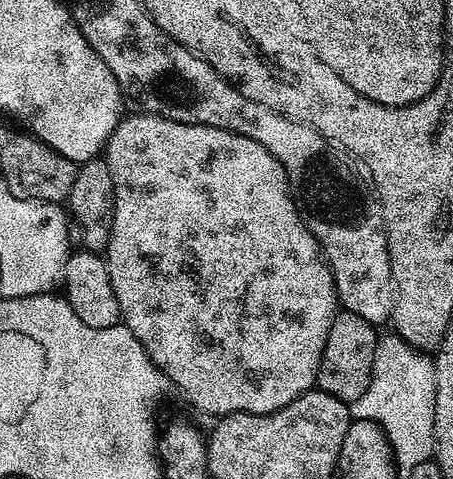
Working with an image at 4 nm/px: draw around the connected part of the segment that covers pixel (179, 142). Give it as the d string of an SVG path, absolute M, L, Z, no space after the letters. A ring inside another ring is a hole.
M135 114L129 119L128 116L121 118L108 138L106 148L106 162L114 181L112 232L106 262L110 285L114 285L114 297L118 297L122 323L141 342L149 361L165 375L173 388L176 386L184 394L190 406L211 417L233 415L239 411L259 415L274 413L317 386L327 335L338 310L334 277L320 244L304 223L300 227L276 227L276 167L280 162L268 152L266 145L258 145L258 141L226 129L179 123L161 115Z

